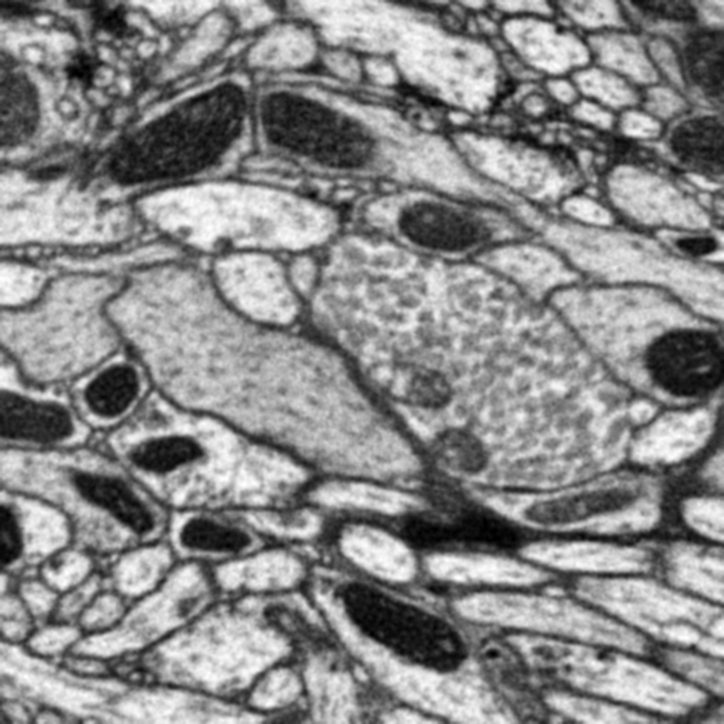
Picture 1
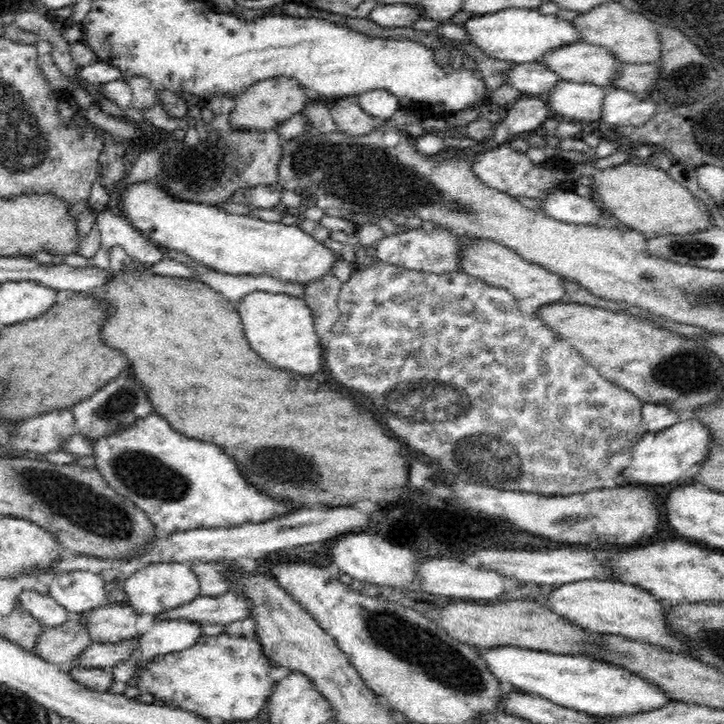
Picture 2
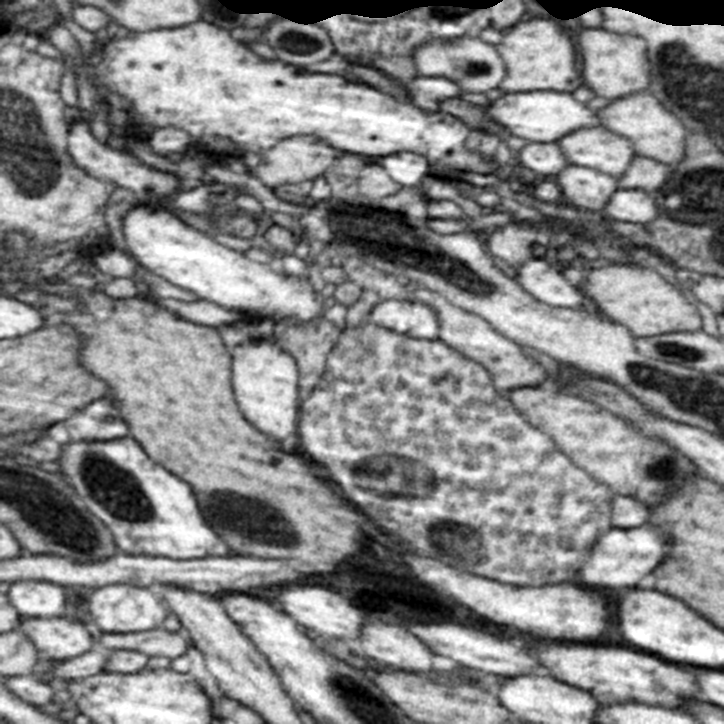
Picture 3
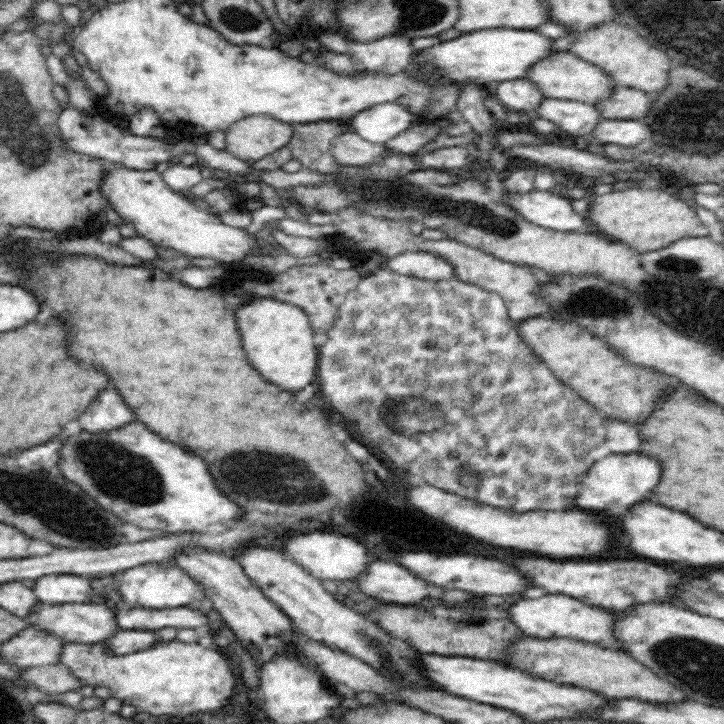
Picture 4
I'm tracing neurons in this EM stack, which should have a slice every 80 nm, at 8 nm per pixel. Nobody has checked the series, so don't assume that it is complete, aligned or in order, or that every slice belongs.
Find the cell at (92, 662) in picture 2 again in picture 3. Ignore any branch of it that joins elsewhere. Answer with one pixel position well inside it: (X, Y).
(92, 662)

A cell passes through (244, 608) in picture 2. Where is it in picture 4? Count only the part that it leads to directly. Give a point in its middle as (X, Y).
(138, 619)

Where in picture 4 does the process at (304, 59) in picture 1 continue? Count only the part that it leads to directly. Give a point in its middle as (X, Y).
(252, 139)

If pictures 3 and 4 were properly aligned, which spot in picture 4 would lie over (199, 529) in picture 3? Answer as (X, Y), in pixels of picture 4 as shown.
(223, 499)

